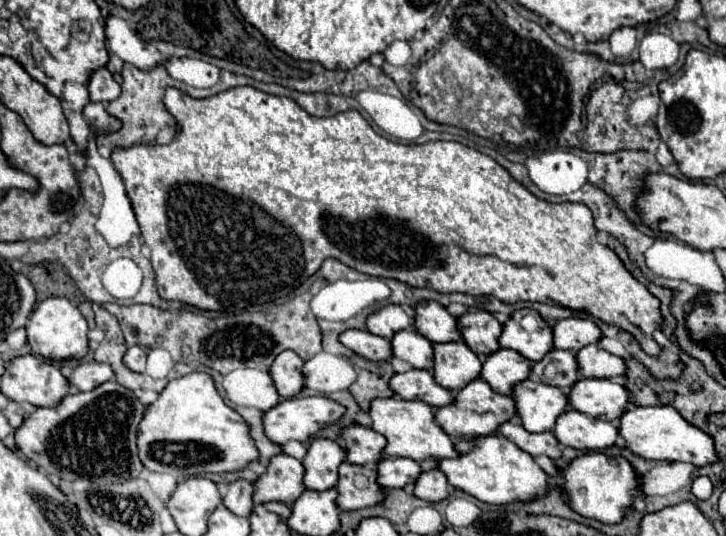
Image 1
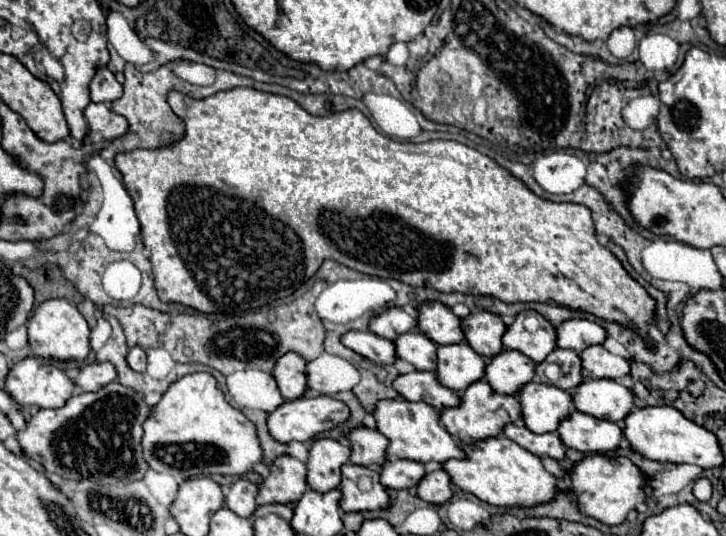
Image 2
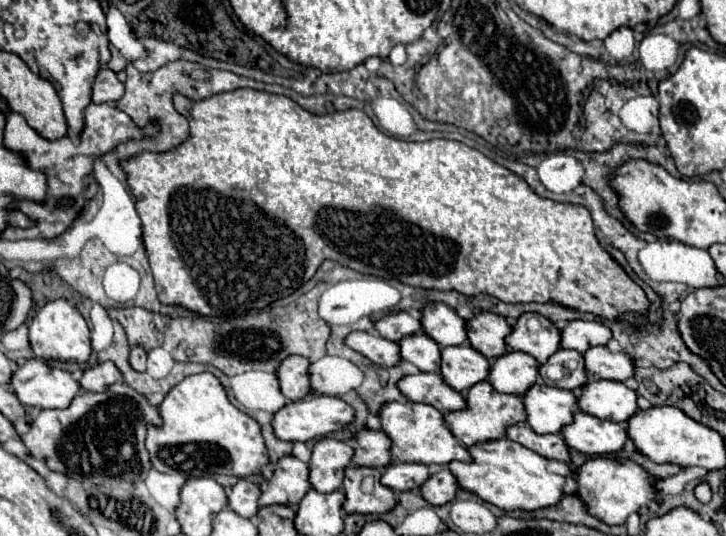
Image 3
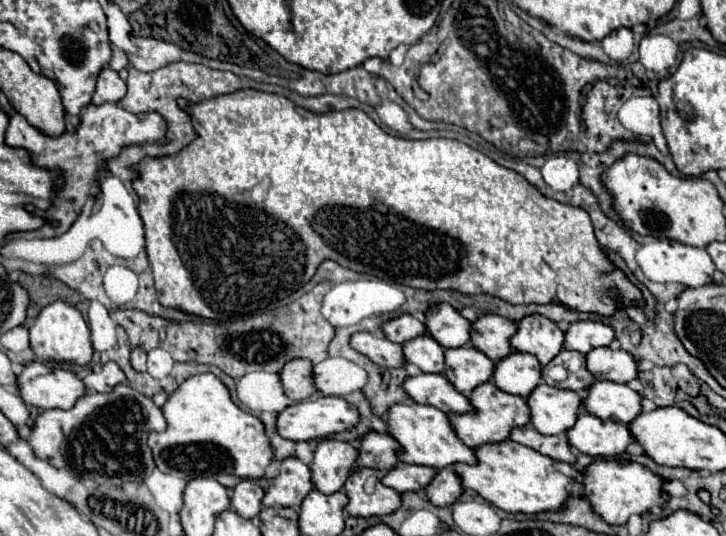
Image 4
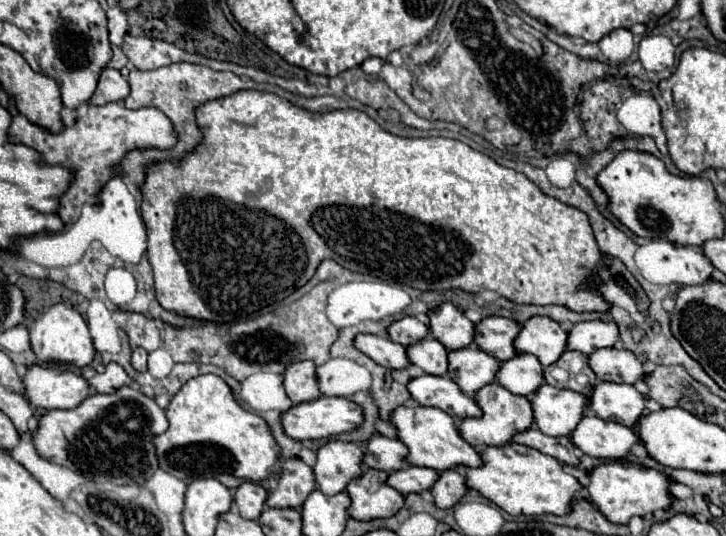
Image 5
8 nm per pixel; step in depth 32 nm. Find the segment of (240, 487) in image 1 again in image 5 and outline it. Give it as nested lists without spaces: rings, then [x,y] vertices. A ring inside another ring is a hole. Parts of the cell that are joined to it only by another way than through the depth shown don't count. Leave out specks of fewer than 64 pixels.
[[[244,482],[238,488],[234,506],[240,512],[242,518],[248,520],[258,520],[262,510],[264,510],[264,500],[268,498],[268,490],[264,490],[260,484],[256,482]]]

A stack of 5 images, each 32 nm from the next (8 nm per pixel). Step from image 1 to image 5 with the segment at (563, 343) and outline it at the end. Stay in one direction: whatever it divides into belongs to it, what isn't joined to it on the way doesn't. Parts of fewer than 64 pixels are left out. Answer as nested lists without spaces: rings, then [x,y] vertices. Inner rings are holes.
[[[580,322],[568,334],[568,350],[578,350],[582,354],[592,354],[600,348],[612,348],[620,340],[616,322]]]

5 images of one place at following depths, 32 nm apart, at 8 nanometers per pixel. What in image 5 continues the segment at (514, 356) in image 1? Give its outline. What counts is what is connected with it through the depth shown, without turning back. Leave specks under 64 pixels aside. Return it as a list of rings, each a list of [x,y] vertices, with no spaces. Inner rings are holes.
[[[518,354],[508,362],[502,362],[496,382],[508,388],[512,394],[532,396],[536,388],[544,384],[544,370],[536,356],[532,354]]]

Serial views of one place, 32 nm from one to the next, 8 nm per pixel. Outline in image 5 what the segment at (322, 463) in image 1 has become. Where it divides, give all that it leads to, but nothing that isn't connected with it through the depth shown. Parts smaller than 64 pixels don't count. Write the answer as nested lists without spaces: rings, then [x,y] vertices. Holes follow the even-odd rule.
[[[330,440],[318,450],[318,462],[314,466],[314,476],[320,492],[334,496],[344,492],[346,486],[360,478],[364,472],[364,452],[352,442]]]

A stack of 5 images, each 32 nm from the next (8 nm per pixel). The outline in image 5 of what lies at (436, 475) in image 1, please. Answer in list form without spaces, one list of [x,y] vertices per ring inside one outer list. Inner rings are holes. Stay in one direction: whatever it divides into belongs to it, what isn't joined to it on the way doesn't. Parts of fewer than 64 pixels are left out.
[[[458,468],[446,470],[440,474],[440,480],[432,488],[432,496],[438,508],[452,508],[456,506],[468,492],[466,476]]]

